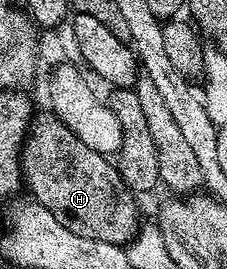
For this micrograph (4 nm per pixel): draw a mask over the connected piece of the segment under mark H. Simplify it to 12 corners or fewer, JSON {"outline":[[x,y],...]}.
{"outline":[[51,111],[21,146],[21,181],[61,227],[126,247],[136,198]]}

